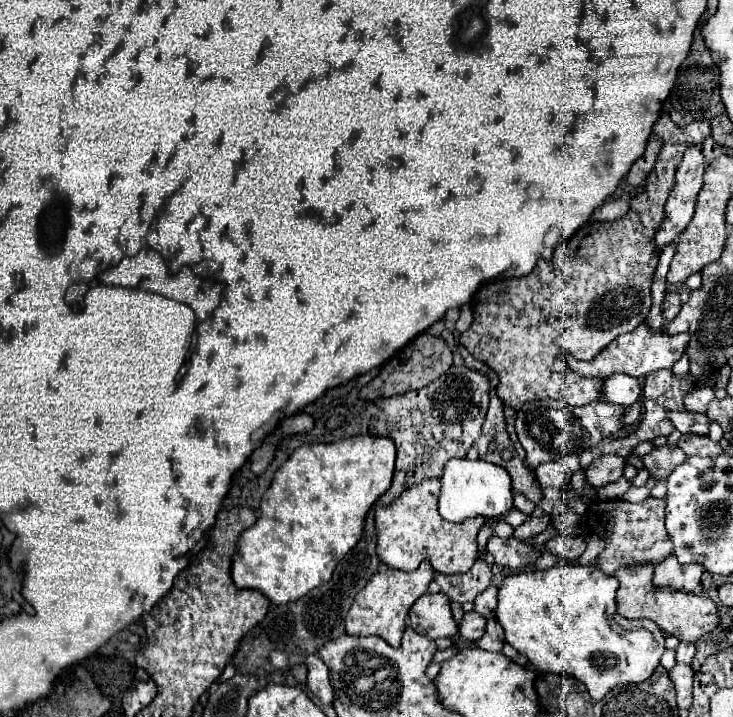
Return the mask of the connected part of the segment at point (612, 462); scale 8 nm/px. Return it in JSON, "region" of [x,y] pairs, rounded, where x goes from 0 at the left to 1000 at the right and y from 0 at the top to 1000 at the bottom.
{"region":[[[839,633],[820,636],[801,653],[801,672],[809,675],[812,681],[839,672],[842,667],[850,664],[850,653],[853,653],[850,636],[839,636]]]}

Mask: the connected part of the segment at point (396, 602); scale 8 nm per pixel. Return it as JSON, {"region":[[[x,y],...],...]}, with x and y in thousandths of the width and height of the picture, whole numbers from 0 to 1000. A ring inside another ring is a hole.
{"region":[[[577,781],[574,789],[566,798],[550,798],[550,795],[536,795],[536,792],[523,792],[506,803],[501,817],[484,831],[484,840],[471,862],[471,876],[473,884],[484,887],[520,887],[525,890],[533,901],[547,898],[547,884],[553,879],[553,865],[558,856],[558,848],[566,842],[569,834],[574,834],[583,826],[583,817],[591,809],[593,795],[588,792],[585,781]]]}

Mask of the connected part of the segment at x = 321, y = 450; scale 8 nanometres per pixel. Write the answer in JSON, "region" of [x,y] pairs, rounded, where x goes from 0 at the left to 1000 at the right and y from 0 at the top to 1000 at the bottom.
{"region":[[[482,608],[454,619],[411,622],[378,656],[370,681],[356,697],[356,720],[345,736],[334,739],[323,756],[315,803],[323,820],[353,823],[370,842],[392,842],[422,823],[452,809],[465,778],[492,753],[498,720],[531,681],[539,653],[539,619],[533,611]]]}

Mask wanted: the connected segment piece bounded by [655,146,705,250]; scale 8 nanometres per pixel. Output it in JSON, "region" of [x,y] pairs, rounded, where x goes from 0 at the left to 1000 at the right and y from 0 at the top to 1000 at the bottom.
{"region":[[[940,204],[935,209],[932,226],[921,240],[921,259],[907,285],[910,304],[894,326],[896,349],[924,335],[924,329],[937,318],[948,296],[951,268],[956,262],[956,248],[962,240],[962,218],[956,204]]]}

